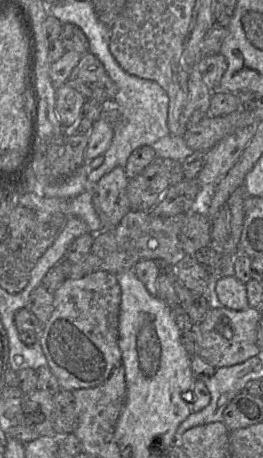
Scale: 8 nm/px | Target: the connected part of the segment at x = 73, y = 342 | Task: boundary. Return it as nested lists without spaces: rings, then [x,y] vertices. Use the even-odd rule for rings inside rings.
[[[99,271],[79,279],[66,278],[53,292],[53,296],[53,312],[44,324],[42,334],[38,339],[48,367],[57,378],[61,390],[74,391],[100,386],[108,379],[113,369],[122,364],[119,348],[121,288],[116,275]]]

